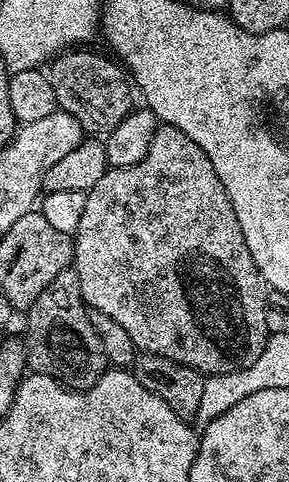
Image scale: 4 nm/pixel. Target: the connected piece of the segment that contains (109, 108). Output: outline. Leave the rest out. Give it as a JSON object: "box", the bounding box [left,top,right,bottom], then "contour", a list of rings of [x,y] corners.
{"box":[47,49,133,137],"contour":[[[71,49],[58,54],[47,69],[57,106],[75,117],[86,134],[103,137],[109,134],[132,111],[133,91],[124,68],[110,56]]]}

